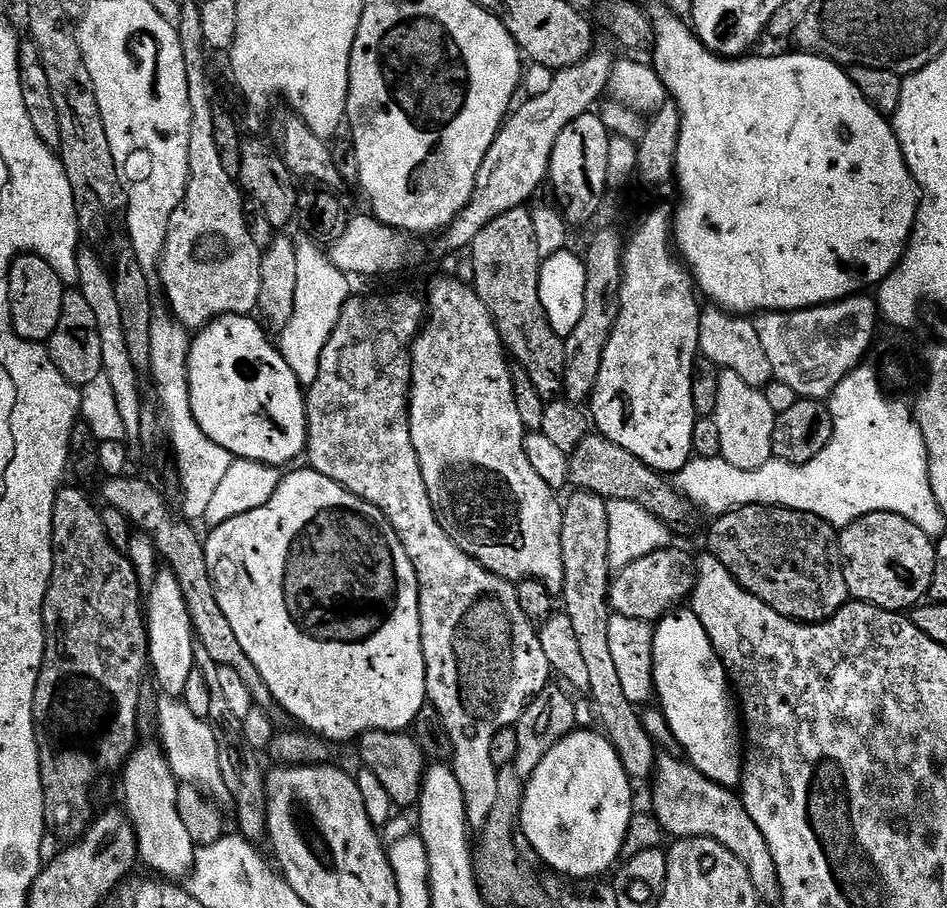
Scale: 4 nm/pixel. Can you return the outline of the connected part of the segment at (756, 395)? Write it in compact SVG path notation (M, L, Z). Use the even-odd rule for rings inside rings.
M721 371L718 378L718 406L715 420L722 437L720 456L738 470L758 470L773 459L772 439L777 414L770 408L761 389L750 386L738 374Z

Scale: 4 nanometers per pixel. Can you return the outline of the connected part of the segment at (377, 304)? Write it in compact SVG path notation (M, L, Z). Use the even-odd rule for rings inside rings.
M392 294L388 299L380 296L349 295L347 302L342 306L338 326L334 326L334 334L330 334L330 338L326 342L326 350L322 350L322 362L318 362L318 378L314 378L314 386L310 386L306 390L308 405L306 460L315 472L326 474L326 478L330 478L330 482L338 482L346 490L350 490L350 494L370 502L370 506L378 506L378 510L382 510L382 514L386 514L390 526L394 526L394 530L398 534L398 542L402 542L402 547L406 549L406 555L409 556L410 562L414 566L414 574L418 578L418 590L420 591L420 629L422 630L422 654L426 662L427 703L438 710L438 714L446 726L446 734L450 734L450 742L452 743L450 771L458 778L458 786L462 786L462 798L466 802L468 827L472 830L482 830L486 826L490 814L494 811L494 801L498 799L498 770L494 766L494 758L490 758L490 745L494 742L494 734L498 734L498 730L515 725L533 698L541 690L549 687L554 673L550 662L546 662L546 653L542 651L542 642L533 621L528 620L526 614L522 614L522 606L518 606L516 584L486 570L474 558L470 558L470 554L466 554L460 549L450 538L450 534L446 534L446 530L442 530L442 526L434 514L430 494L426 494L426 482L422 482L418 454L414 454L414 446L410 442L410 418L408 417L408 393L412 390L412 344L423 328L425 319L425 301L412 294Z

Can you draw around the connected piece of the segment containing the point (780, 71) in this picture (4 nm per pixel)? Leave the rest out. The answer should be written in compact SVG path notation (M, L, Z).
M668 8L651 9L652 39L650 57L658 78L666 86L669 97L680 108L680 137L674 184L680 187L680 205L674 208L672 235L674 248L692 274L695 287L709 296L711 303L733 314L763 314L765 312L796 312L799 308L814 308L855 297L867 288L875 289L900 265L916 211L920 205L920 189L904 161L902 146L896 137L892 121L878 111L854 86L851 75L841 65L814 56L810 52L793 51L793 56L756 56L725 58L715 56L696 37L687 19L679 20Z

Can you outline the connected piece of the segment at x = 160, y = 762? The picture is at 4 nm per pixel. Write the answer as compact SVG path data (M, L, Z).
M139 743L128 757L123 769L124 776L124 804L123 811L127 812L130 822L134 826L134 834L138 838L138 850L140 851L139 863L149 868L149 873L155 874L160 878L167 878L172 882L183 881L192 872L194 858L196 857L197 845L190 838L186 831L186 825L182 823L182 814L178 814L178 790L180 784L176 775L170 770L168 761L155 747Z

